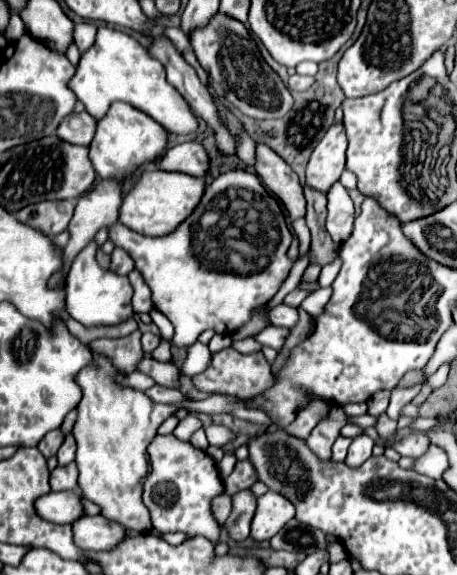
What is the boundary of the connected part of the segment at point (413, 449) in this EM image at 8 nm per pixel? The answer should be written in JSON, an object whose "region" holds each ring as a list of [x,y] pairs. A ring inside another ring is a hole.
{"region":[[[408,434],[408,438],[402,438],[395,446],[392,446],[400,456],[422,456],[428,448],[430,440],[426,434]]]}

